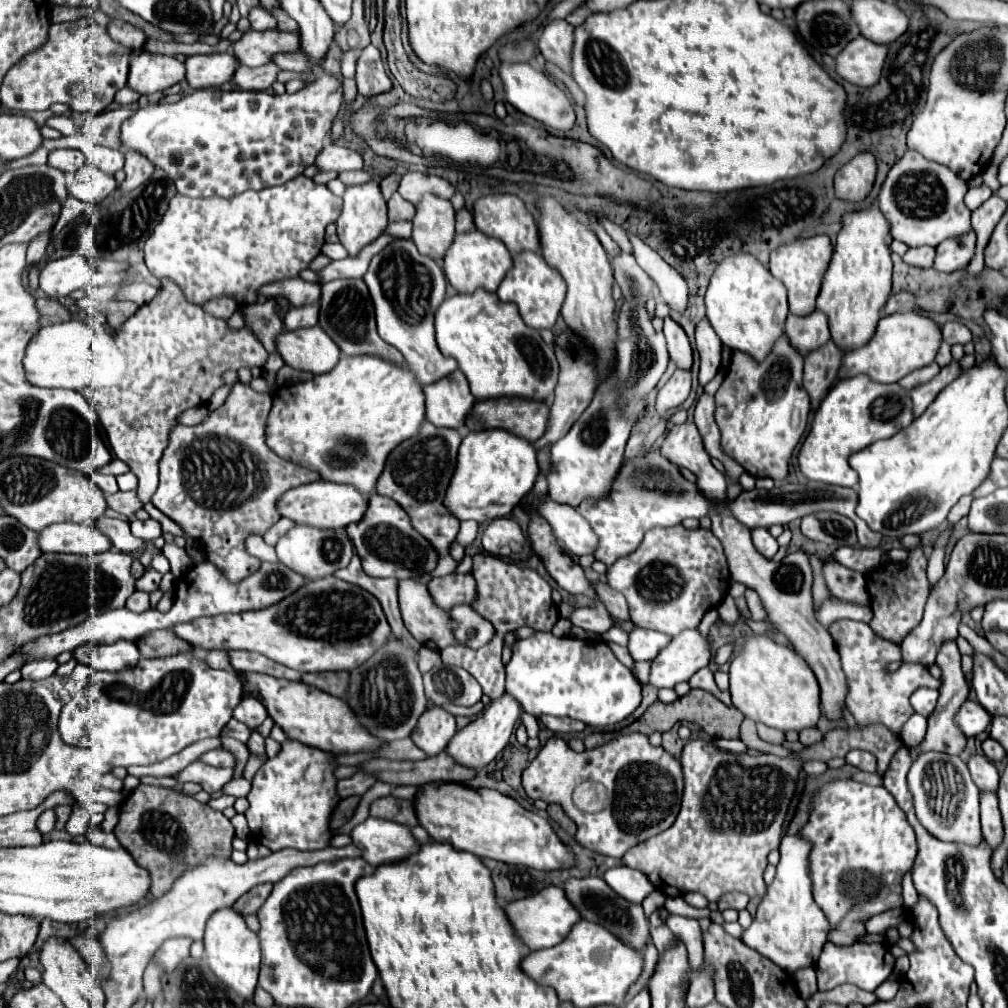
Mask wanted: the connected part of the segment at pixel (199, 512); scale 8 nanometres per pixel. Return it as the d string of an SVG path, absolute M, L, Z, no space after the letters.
M237 382L225 400L225 404L213 410L201 424L181 426L169 434L169 446L163 450L163 458L159 462L159 488L153 496L153 504L169 516L185 536L199 542L207 560L215 564L229 582L241 582L253 574L261 566L261 560L251 556L245 550L245 540L253 534L263 536L281 516L277 514L277 500L287 490L317 482L321 476L313 470L303 470L291 462L281 460L269 446L265 444L265 422L271 410L271 394L261 394L251 390L247 384Z

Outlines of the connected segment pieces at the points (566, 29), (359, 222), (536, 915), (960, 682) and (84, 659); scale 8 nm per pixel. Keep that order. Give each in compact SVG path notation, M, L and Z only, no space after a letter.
M551 20L539 38L539 50L547 62L571 74L571 50L573 50L573 26L565 20Z
M367 182L367 184L361 184L361 186L349 186L345 190L343 212L337 220L337 234L339 234L339 242L347 248L349 256L357 256L363 246L377 240L385 232L387 224L389 224L387 202L385 202L377 182Z
M549 886L545 890L539 890L527 898L519 898L513 902L507 902L503 906L505 914L509 916L509 922L513 924L515 934L531 948L531 950L541 950L555 946L565 940L567 932L575 922L581 920L577 910L573 910L573 904L565 898L565 892L557 886Z
M955 640L943 642L943 646L939 648L939 654L937 654L937 664L943 670L943 676L941 676L943 684L939 688L939 702L937 702L935 712L929 716L929 728L927 728L927 734L925 734L923 742L917 748L911 748L911 756L913 758L917 758L917 754L921 754L921 750L961 754L965 750L965 744L967 744L967 738L965 738L963 730L955 722L957 710L961 708L961 704L969 696L969 684L965 682L965 676L963 676L963 670L961 670L961 654L959 654L959 648L957 648Z
M117 640L113 644L81 644L73 650L77 662L91 666L93 670L117 672L127 666L135 666L141 658L137 644L131 640Z

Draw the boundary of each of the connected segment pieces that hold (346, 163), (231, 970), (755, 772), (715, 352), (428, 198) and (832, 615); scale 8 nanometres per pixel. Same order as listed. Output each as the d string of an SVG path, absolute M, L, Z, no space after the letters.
M327 144L321 154L317 156L315 162L321 170L335 170L335 172L343 172L343 170L361 170L363 168L363 156L355 150L349 150L345 146L337 146L337 144Z
M221 908L209 918L205 928L205 954L213 974L221 982L231 986L241 998L251 1000L259 976L261 948L259 948L257 934L247 928L245 918L235 908Z
M867 726L855 730L831 730L823 736L823 742L807 746L803 752L797 752L795 758L779 758L773 754L765 754L759 758L747 754L733 754L727 750L719 750L713 742L705 740L689 740L681 752L681 766L685 776L685 792L681 802L681 812L671 828L665 832L639 842L631 850L625 852L623 864L643 872L655 890L663 892L665 896L683 896L687 892L699 892L709 902L715 902L721 894L727 892L745 892L751 898L765 896L765 882L763 870L767 866L767 854L779 848L781 834L783 834L783 818L787 814L787 806L793 798L795 784L799 778L799 770L803 760L831 760L831 758L845 758L845 754L853 748L861 748L873 752L877 758L879 774L885 774L885 766L889 766L889 758L897 752L897 746L903 746L899 738L893 738L893 732L885 730L885 726Z
M701 320L697 324L697 350L701 356L701 368L699 368L699 384L705 386L719 370L721 366L721 340L711 328L707 320Z
M425 194L413 218L413 242L431 260L445 258L455 238L455 210L449 200Z
M829 598L823 602L821 610L817 612L817 620L827 628L831 622L841 620L841 618L853 618L853 620L861 620L861 622L871 622L873 614L869 606L859 606L859 604L851 604L839 598Z

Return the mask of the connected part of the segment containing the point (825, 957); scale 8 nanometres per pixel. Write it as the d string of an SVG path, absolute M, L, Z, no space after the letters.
M827 942L815 968L819 990L833 990L835 986L841 986L841 984L853 984L867 992L875 992L875 988L891 976L895 962L896 959L885 944L857 943L853 946L839 947L831 946L831 942Z

